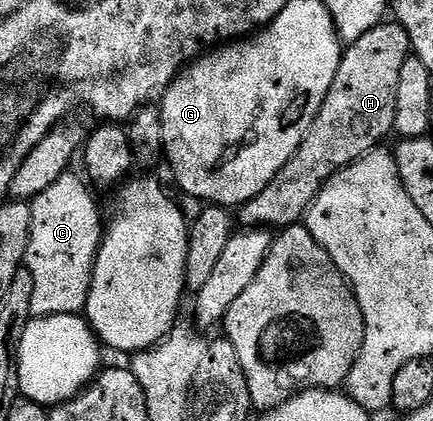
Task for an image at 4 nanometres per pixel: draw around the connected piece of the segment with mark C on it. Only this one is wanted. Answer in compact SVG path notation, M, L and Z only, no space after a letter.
M74 172L63 174L31 202L31 232L25 269L34 277L31 314L35 318L77 314L86 307L92 287L93 264L106 232L104 219L87 181Z

